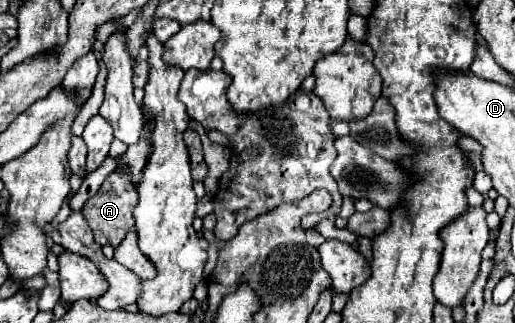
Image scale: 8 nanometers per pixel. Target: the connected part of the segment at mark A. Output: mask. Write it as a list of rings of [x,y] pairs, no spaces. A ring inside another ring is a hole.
[[[118,166],[102,184],[102,188],[84,204],[82,208],[82,216],[86,218],[86,222],[90,224],[92,232],[94,232],[94,242],[98,242],[98,246],[114,246],[118,248],[118,244],[124,240],[124,236],[132,230],[134,226],[134,218],[132,218],[132,210],[136,206],[138,194],[134,184],[130,182],[130,174],[126,174],[126,170],[122,170],[122,166]]]

